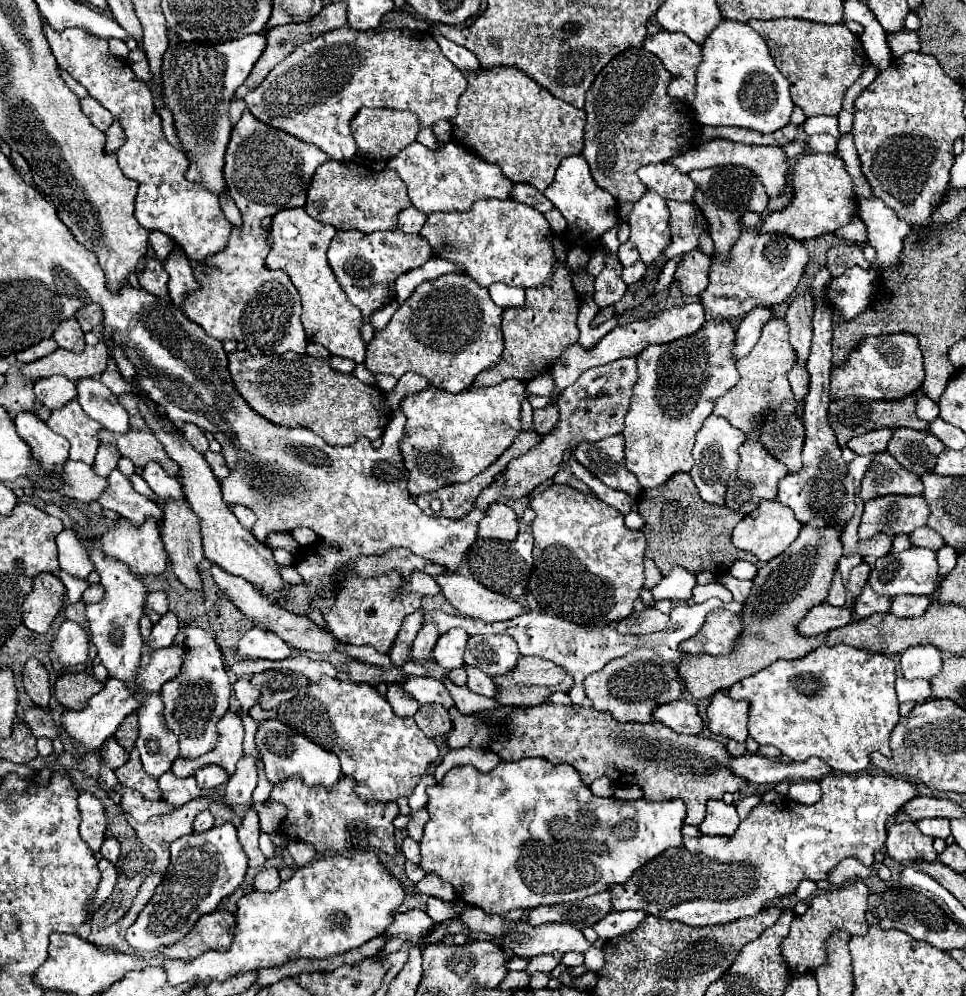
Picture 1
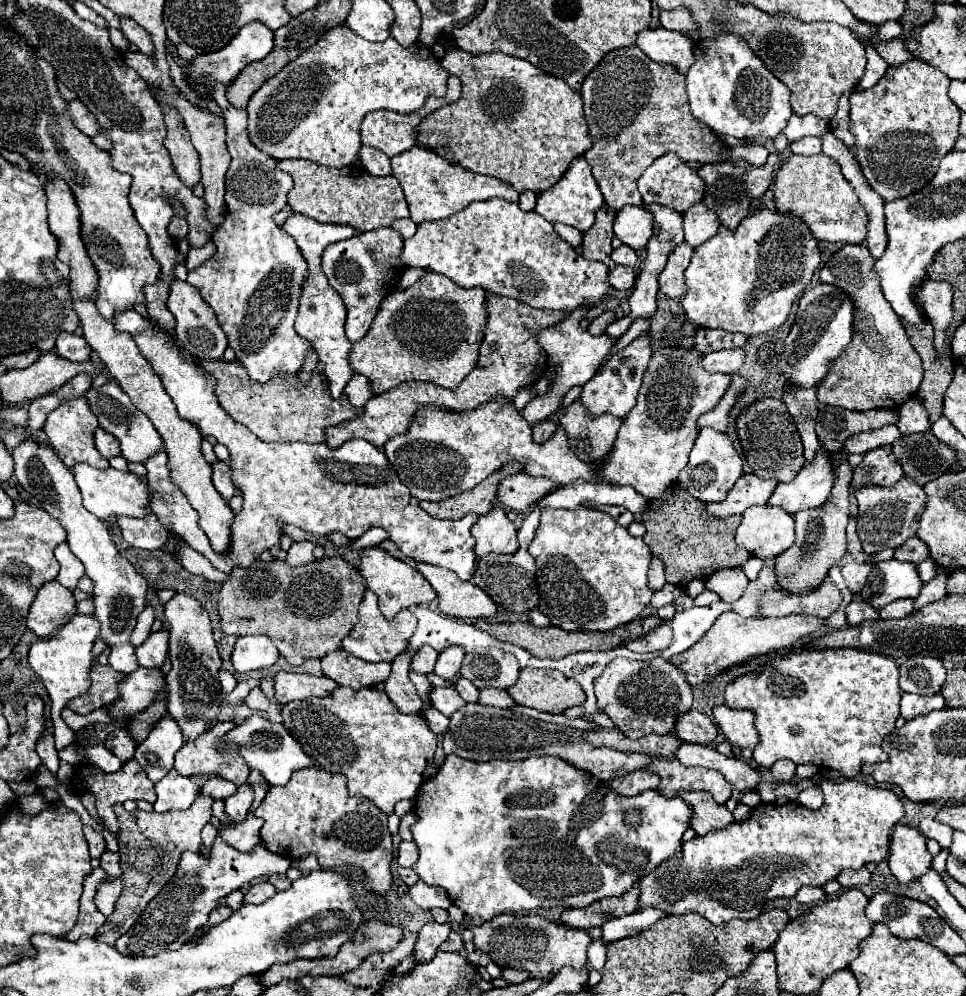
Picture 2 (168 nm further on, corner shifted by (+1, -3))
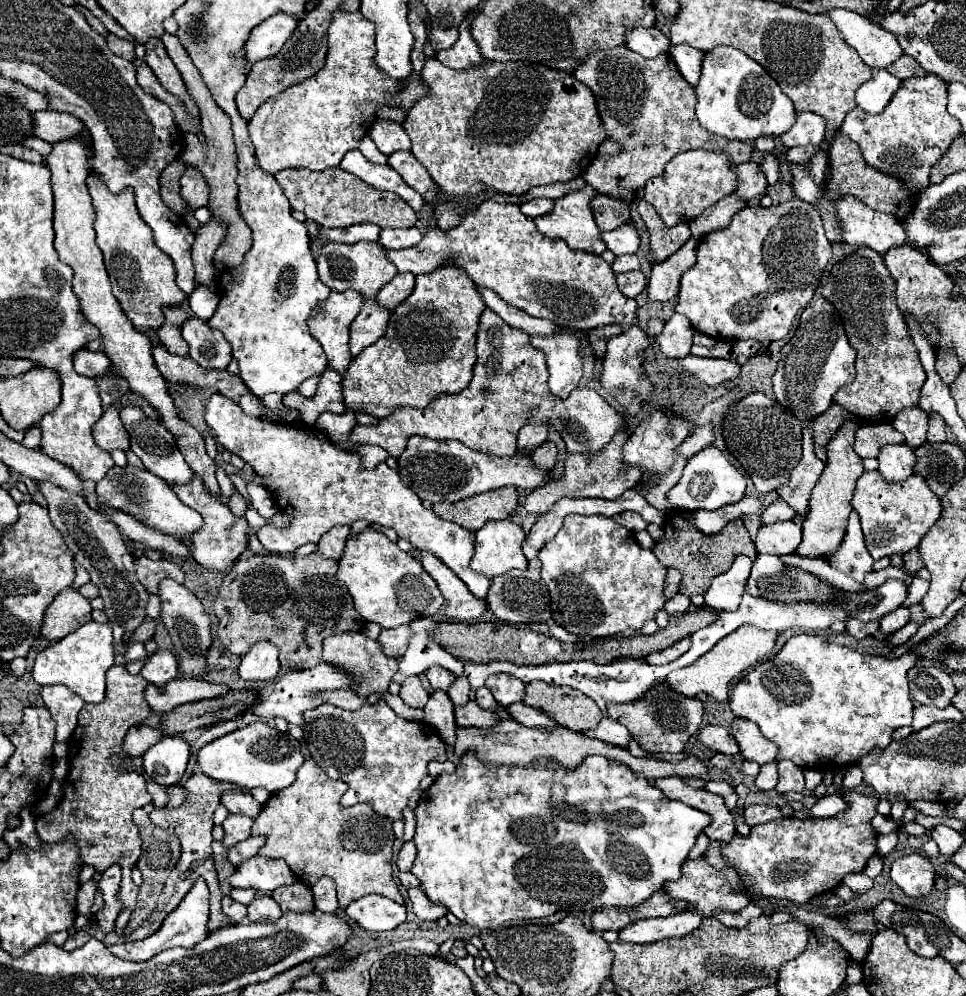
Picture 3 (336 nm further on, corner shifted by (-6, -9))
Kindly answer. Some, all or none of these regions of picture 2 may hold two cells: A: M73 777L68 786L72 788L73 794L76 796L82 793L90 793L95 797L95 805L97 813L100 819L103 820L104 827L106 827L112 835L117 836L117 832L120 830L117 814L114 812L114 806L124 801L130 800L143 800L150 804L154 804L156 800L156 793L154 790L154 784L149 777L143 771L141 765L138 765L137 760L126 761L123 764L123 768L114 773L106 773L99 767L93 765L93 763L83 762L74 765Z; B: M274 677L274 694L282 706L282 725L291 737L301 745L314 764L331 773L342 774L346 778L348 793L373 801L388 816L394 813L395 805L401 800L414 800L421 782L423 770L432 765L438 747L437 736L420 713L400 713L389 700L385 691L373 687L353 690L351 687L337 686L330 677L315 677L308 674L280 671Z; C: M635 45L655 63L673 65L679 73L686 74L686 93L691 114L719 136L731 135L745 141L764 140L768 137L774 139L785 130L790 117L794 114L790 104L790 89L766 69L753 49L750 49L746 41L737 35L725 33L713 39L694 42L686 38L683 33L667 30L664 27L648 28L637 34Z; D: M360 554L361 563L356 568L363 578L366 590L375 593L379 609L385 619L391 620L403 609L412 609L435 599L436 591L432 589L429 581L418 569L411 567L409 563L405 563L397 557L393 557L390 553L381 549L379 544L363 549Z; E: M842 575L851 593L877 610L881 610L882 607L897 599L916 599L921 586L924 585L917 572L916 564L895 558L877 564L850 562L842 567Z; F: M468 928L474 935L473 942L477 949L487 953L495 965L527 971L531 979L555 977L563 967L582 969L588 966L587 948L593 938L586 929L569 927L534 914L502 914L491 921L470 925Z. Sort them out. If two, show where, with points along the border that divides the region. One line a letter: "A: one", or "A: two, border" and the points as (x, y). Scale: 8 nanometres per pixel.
A: one
B: two, border (337, 686), (327, 696), (310, 696), (302, 700), (291, 700), (282, 706)
C: two, border (694, 42), (692, 49), (694, 60), (686, 73)
D: one
E: two, border (873, 564), (865, 580), (857, 595)
F: one

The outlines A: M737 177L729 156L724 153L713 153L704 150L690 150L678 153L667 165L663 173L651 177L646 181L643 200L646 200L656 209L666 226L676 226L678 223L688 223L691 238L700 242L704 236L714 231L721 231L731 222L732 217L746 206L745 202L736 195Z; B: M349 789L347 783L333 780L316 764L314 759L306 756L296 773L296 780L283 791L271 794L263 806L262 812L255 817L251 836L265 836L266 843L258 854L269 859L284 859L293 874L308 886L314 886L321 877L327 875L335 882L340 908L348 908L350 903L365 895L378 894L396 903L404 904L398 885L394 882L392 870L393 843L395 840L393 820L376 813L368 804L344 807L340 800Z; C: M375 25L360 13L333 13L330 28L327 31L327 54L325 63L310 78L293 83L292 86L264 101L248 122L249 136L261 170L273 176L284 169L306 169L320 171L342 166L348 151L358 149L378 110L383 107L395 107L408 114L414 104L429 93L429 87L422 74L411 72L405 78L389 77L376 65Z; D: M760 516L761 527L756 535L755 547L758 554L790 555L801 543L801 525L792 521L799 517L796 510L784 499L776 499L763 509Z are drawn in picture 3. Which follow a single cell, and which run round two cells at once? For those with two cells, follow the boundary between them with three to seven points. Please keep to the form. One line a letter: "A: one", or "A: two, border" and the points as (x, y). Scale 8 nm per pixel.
A: two, border (734, 192), (723, 196), (718, 201), (707, 206), (687, 222)
B: one
C: one
D: two, border (791, 520), (776, 520), (771, 523), (762, 524)

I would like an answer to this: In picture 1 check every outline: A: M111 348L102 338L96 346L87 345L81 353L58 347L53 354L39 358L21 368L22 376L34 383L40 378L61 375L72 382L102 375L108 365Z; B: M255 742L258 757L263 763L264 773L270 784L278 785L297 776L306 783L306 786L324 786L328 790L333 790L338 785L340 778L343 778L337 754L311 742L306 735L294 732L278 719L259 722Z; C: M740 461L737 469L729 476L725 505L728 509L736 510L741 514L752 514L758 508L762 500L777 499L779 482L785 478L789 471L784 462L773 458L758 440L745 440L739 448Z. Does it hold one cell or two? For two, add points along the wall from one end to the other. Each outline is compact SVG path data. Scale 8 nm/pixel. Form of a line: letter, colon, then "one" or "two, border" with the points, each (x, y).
A: one
B: one
C: one

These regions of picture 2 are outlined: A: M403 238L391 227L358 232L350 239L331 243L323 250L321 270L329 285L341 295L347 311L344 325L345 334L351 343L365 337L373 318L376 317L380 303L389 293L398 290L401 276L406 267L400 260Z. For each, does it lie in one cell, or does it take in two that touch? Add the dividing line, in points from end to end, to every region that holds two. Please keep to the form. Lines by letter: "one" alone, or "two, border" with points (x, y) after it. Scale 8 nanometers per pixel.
A: one

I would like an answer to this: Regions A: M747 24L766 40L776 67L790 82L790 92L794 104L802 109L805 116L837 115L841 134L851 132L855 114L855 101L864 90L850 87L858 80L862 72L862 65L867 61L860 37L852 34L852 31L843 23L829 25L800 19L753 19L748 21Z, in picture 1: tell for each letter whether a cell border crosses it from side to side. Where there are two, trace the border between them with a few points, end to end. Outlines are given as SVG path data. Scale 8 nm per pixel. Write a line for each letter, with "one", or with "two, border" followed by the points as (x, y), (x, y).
A: two, border (849, 87), (843, 94), (841, 107), (837, 114)

